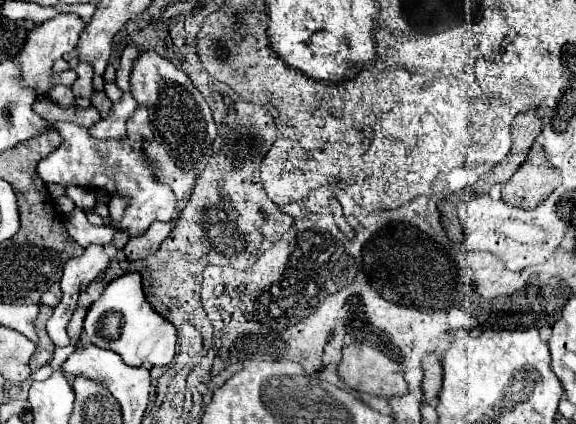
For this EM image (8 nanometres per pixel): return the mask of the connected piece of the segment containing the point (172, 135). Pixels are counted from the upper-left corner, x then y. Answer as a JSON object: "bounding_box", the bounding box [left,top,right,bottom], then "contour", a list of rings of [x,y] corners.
{"bounding_box":[131,51,215,209],"contour":[[[155,51],[141,53],[133,63],[131,93],[139,107],[147,109],[151,119],[149,125],[153,129],[153,139],[145,141],[145,155],[157,167],[159,181],[169,185],[177,201],[181,201],[177,209],[183,209],[183,201],[189,199],[195,181],[213,155],[211,147],[215,141],[215,121],[211,117],[211,109],[189,77]]]}

